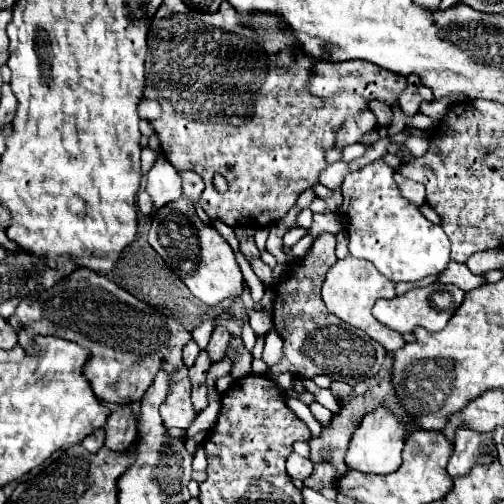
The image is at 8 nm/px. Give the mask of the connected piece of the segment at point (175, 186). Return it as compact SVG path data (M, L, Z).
M160 157L156 161L156 165L150 169L148 181L146 181L146 191L148 191L148 195L152 199L152 207L154 207L154 211L148 215L150 219L154 217L154 213L160 207L164 207L180 197L182 179L180 179L178 171L164 157Z

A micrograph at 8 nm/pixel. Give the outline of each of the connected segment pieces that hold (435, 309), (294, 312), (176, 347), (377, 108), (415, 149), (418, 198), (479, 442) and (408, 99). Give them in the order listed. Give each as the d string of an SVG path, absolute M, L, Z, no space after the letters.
M432 283L428 287L418 287L406 291L404 295L396 295L394 299L380 299L376 301L372 313L378 317L380 323L384 323L386 327L398 333L410 333L418 325L428 331L440 331L446 327L448 319L462 305L462 301L464 301L464 291L460 287L446 285L446 283Z
M322 233L314 241L310 255L290 265L294 269L274 289L274 329L282 337L284 349L282 359L270 369L272 377L278 377L282 371L290 371L294 377L304 379L328 375L332 381L344 381L354 387L356 383L374 377L384 363L386 349L378 341L372 341L366 333L360 333L360 329L344 325L344 321L332 315L322 301L320 289L324 277L336 263L334 247L336 237L332 233Z
M80 267L44 291L38 299L24 299L8 321L18 333L18 343L28 353L36 351L32 343L34 335L54 335L86 347L92 355L84 373L94 395L108 403L124 405L140 401L156 373L164 369L170 375L170 389L160 405L162 421L168 427L188 429L196 419L190 401L192 385L188 381L188 369L182 363L182 347L190 341L190 333L176 319L152 309L110 279Z
M370 101L370 111L378 117L378 127L388 127L392 121L392 107L382 101Z
M410 135L408 139L404 139L404 145L406 145L406 149L408 149L408 153L410 153L412 157L420 157L420 155L424 153L424 149L428 149L428 139Z
M396 173L394 175L394 179L396 179L396 183L398 183L398 187L400 187L400 193L410 201L410 203L414 203L414 205L426 205L426 191L424 191L424 185L422 183L416 183L416 181L412 181L412 179L406 179L406 177L402 177L400 173Z
M468 427L456 429L454 453L448 461L448 473L452 477L468 473L478 463L490 463L498 457L496 443L492 443L492 433L478 433Z
M410 83L404 91L404 95L400 95L398 99L398 105L400 109L406 113L406 115L416 115L418 109L420 109L420 103L422 103L422 97L418 95L418 89Z

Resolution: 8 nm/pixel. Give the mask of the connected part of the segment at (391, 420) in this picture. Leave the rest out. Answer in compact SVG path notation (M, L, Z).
M380 407L374 413L364 415L360 427L352 435L352 441L348 445L348 453L344 457L344 463L350 469L362 471L362 473L376 473L376 475L394 473L402 463L400 455L402 455L404 441L406 441L404 425L398 421L398 417L394 417L384 407Z

